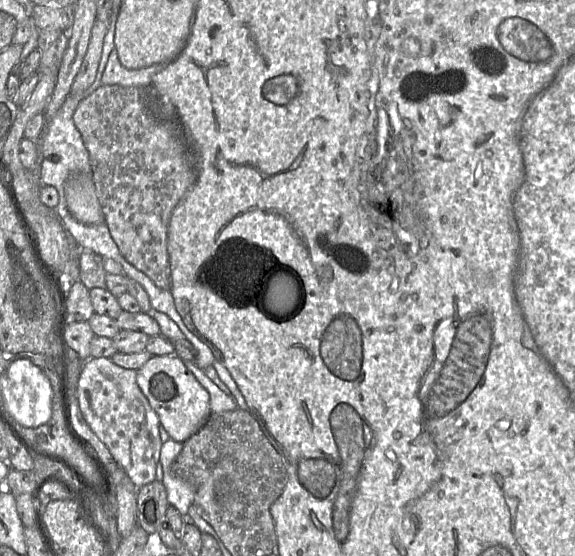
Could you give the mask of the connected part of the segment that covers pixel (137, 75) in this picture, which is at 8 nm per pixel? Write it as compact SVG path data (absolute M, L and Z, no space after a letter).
M116 48L109 56L102 76L101 86L119 85L123 87L137 87L149 85L154 76L160 72L166 63L154 64L143 69L131 70L125 68L119 60Z

